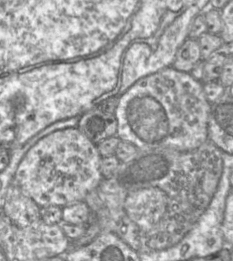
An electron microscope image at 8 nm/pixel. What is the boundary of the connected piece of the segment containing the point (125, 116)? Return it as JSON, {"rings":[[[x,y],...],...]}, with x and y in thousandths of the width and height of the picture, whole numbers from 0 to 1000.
{"rings":[[[742,253],[601,299],[511,372],[489,429],[502,456],[498,517],[592,571],[734,567],[798,582],[850,567],[897,536],[893,448],[906,395],[884,375],[871,322],[815,280],[768,272]]]}

